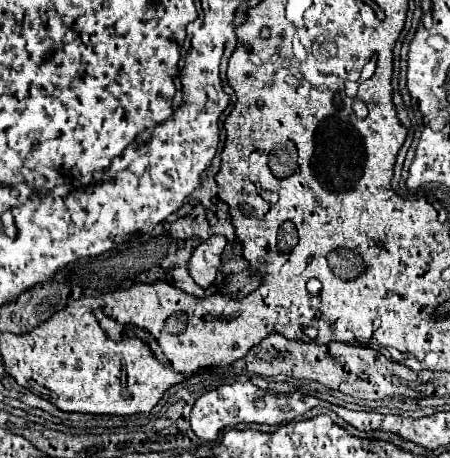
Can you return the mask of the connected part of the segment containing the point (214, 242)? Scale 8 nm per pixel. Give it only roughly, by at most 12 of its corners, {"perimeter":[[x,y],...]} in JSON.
{"perimeter":[[213,234],[191,252],[187,270],[201,288],[213,284],[225,236]]}

